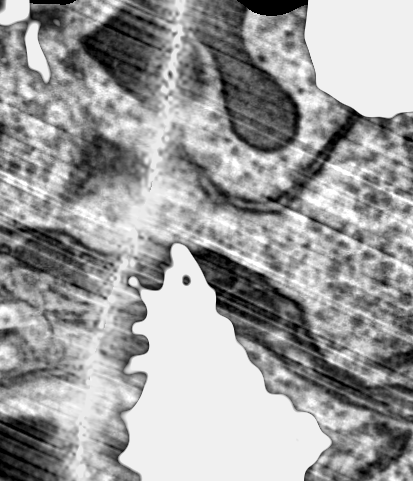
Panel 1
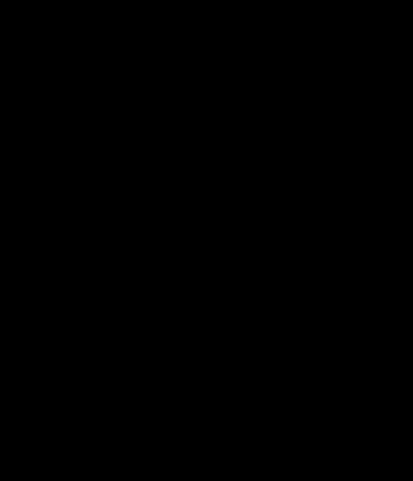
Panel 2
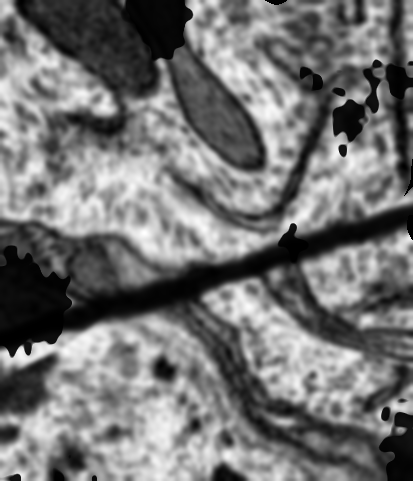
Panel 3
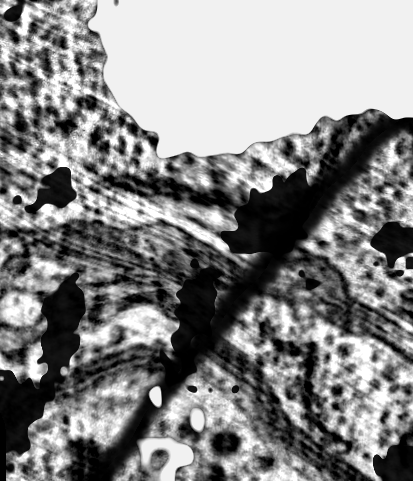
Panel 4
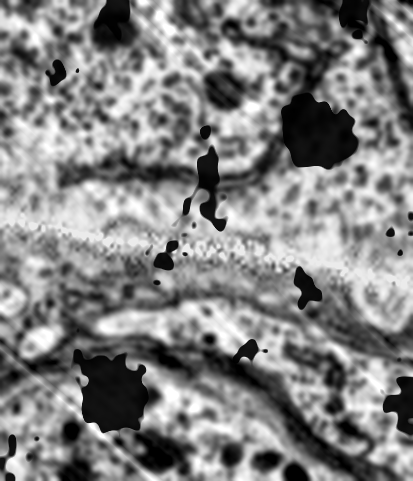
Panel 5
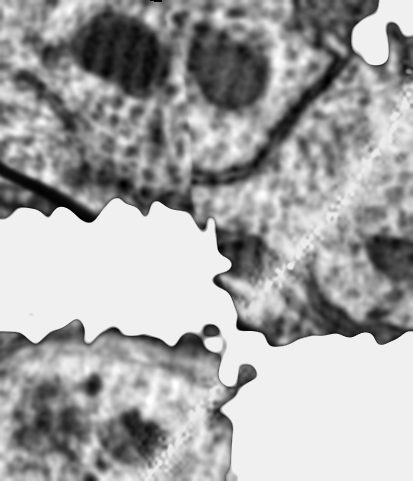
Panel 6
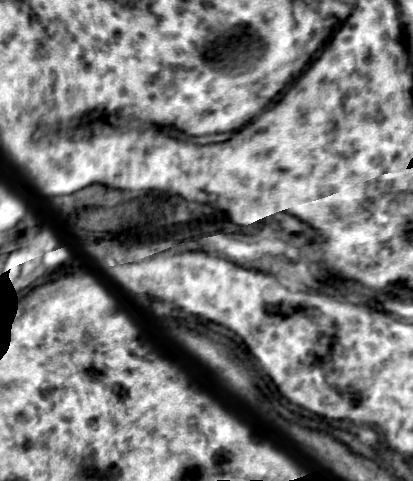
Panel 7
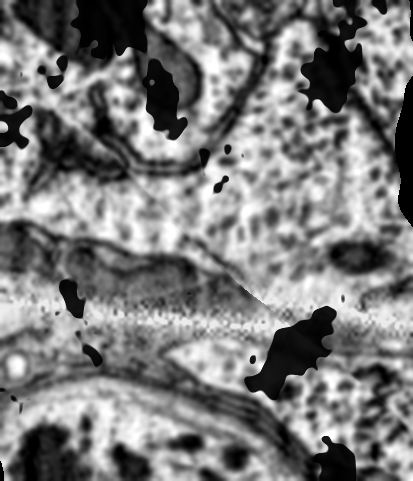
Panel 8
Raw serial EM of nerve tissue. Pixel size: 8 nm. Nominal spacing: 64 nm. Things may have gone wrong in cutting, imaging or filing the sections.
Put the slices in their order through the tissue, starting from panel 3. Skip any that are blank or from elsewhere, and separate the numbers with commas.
3, 1, 8, 6, 7, 5, 4

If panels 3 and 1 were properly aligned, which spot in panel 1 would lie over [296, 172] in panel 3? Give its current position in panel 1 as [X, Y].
[324, 151]

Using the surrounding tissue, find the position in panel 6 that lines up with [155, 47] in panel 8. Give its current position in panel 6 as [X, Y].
[215, 42]

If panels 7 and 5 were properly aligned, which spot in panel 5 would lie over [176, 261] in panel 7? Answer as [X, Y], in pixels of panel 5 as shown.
[203, 306]

